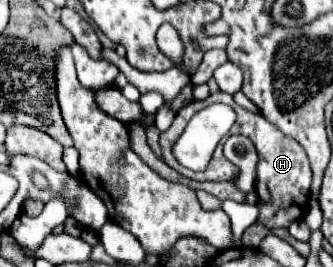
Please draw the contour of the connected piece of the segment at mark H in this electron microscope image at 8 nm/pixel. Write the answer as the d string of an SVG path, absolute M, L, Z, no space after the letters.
M226 92L210 94L206 100L188 104L186 108L180 110L180 114L176 114L172 126L170 126L166 132L162 132L162 136L160 136L160 146L162 146L164 162L166 162L168 166L172 166L174 170L178 170L182 176L192 178L192 180L214 180L214 182L216 182L216 180L230 180L232 176L238 174L238 168L236 168L234 164L212 164L212 162L222 162L222 160L224 160L224 156L222 156L222 144L218 144L218 148L214 150L214 156L212 156L208 168L202 170L202 172L194 172L194 170L188 170L188 168L180 166L178 160L174 158L174 154L172 154L172 146L174 146L174 142L180 138L180 134L184 132L188 120L190 120L198 110L202 110L202 108L206 108L206 106L210 106L210 104L216 104L216 102L226 102L226 104L230 104L230 106L236 110L238 118L236 118L236 124L232 126L230 132L232 132L232 134L244 134L244 136L248 136L248 138L254 142L254 146L256 146L256 150L258 150L258 154L260 154L260 162L258 162L258 168L256 168L256 170L258 170L256 192L258 192L258 196L260 196L260 220L258 220L258 222L262 222L262 224L266 224L266 226L270 226L270 228L278 228L278 226L284 226L284 228L286 228L290 222L300 220L300 218L306 214L306 208L308 208L310 182L312 182L312 170L310 170L310 162L308 162L308 156L306 156L304 148L302 148L296 140L284 136L284 134L282 134L274 124L270 124L262 114L254 114L254 112L238 106L238 104L234 102L234 98L232 98L230 94L226 94Z

